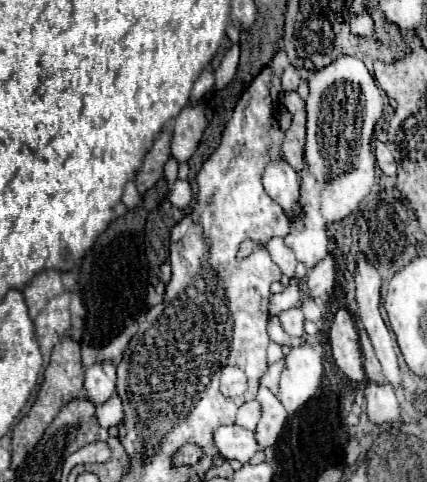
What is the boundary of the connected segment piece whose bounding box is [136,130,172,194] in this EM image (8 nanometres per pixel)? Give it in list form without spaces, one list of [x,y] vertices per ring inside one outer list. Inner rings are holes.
[[[164,130],[156,138],[152,150],[146,154],[142,170],[136,176],[136,186],[138,186],[140,194],[144,194],[146,190],[150,190],[162,178],[164,164],[170,160],[170,142],[172,142],[172,132]]]

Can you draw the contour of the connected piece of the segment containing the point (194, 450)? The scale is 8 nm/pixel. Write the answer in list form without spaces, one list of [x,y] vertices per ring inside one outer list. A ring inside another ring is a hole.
[[[182,446],[174,458],[176,464],[196,464],[200,458],[204,456],[204,452],[198,446]]]

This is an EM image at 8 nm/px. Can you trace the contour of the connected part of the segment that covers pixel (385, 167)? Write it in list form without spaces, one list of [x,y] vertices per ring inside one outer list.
[[[376,140],[374,152],[376,152],[376,164],[378,164],[378,168],[380,168],[386,176],[396,176],[396,162],[394,162],[392,152],[386,148],[386,144],[382,144],[382,142]]]

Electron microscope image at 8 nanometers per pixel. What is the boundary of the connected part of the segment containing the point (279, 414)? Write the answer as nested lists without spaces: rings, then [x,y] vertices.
[[[260,387],[256,399],[261,404],[261,418],[256,426],[256,440],[262,448],[268,448],[279,438],[288,414],[282,403],[266,387]]]

